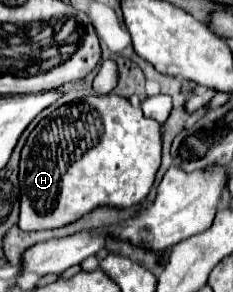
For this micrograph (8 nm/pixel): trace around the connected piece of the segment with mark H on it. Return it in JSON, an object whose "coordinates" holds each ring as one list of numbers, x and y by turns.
{"coordinates":[[105,94,105,96,83,96,75,102,63,104,55,110,55,118,43,118,33,132,29,134,23,150,21,150,21,162,19,162,19,186,21,186,21,214,19,214,19,228,25,232,31,230,49,230,49,228,59,228,65,226,69,222,75,222,79,216,87,214,89,210,93,210,95,206,119,206,119,208,129,208,133,204,139,204,145,200,145,196,149,194,153,180,155,180,155,172,159,170,161,164,161,124,157,120,145,118,141,108,131,106,131,102,123,96,117,94]]}

